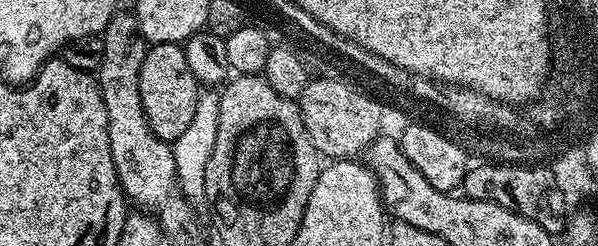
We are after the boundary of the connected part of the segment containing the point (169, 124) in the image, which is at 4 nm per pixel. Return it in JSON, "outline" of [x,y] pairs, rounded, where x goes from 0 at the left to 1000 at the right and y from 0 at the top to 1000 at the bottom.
{"outline":[[[264,171],[241,207],[237,276],[231,309],[231,374],[237,390],[237,455],[251,537],[264,569],[289,585],[308,541],[324,476],[338,370],[336,337],[318,293],[318,244],[311,244],[308,187],[299,171]]]}

